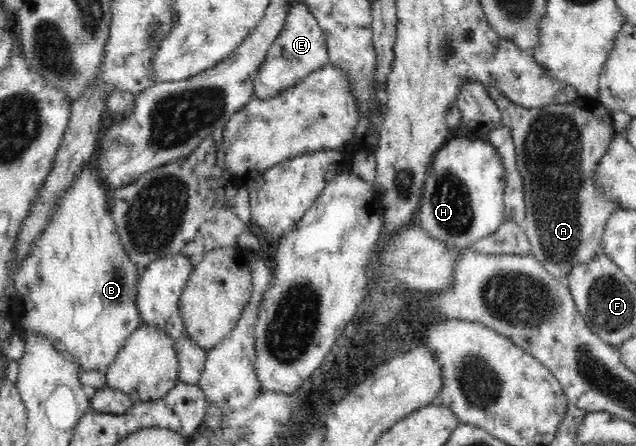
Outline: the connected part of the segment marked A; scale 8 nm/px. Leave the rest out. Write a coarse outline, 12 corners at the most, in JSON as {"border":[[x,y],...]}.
{"border":[[488,94],[513,138],[529,254],[555,279],[598,255],[619,204],[595,172],[598,99]]}

